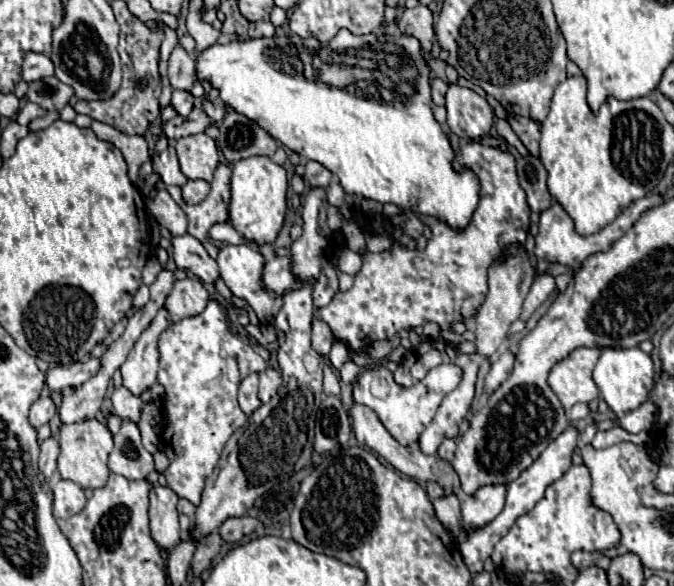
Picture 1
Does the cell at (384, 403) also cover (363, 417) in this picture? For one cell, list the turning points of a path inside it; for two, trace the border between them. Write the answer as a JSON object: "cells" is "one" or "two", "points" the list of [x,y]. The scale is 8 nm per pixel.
{"cells":"two","points":[[355,404],[372,409],[382,422],[382,425],[386,427],[388,433],[398,443],[409,445],[410,443],[417,442]]}

